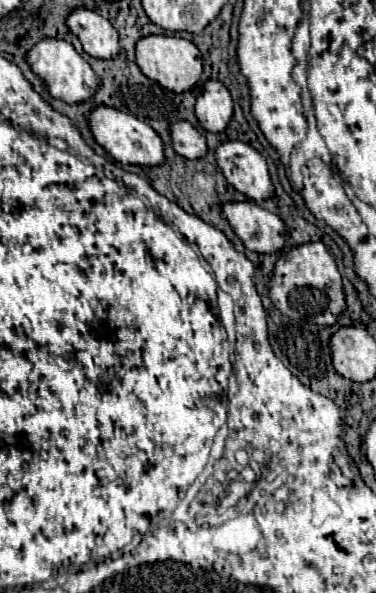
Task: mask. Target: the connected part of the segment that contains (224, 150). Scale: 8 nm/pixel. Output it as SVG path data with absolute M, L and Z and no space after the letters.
M226 140L216 146L214 156L226 182L238 192L256 202L274 194L266 160L252 146L240 140Z

